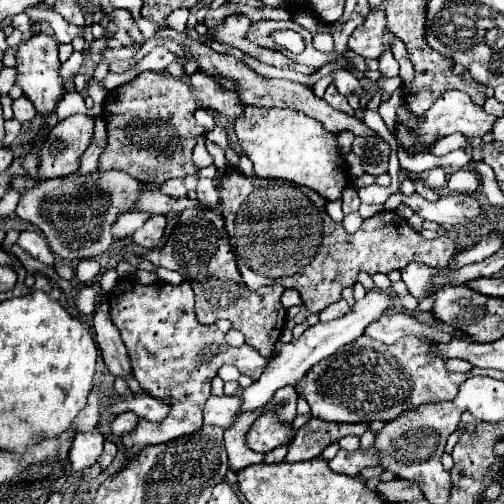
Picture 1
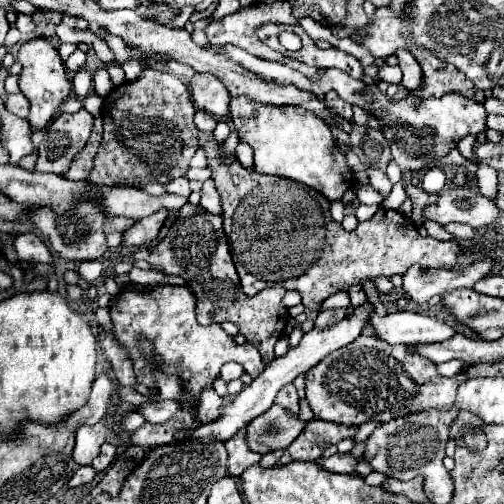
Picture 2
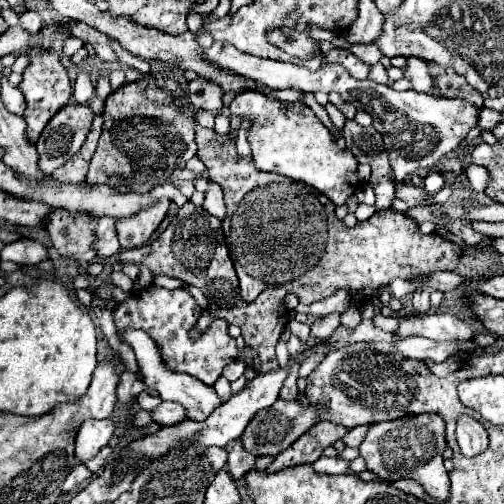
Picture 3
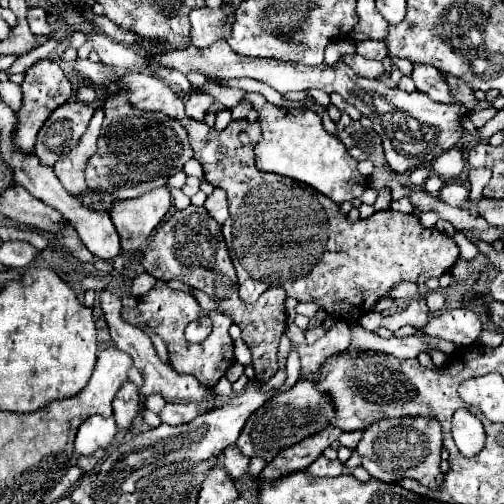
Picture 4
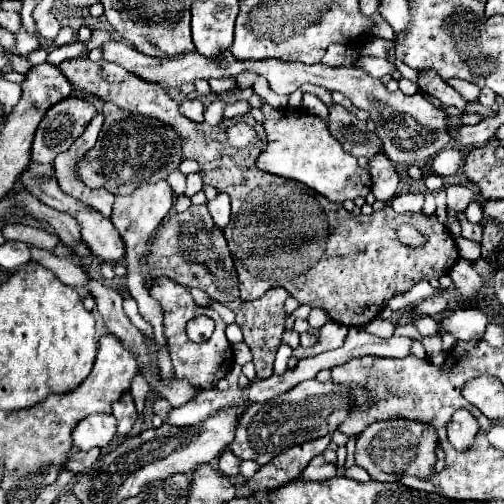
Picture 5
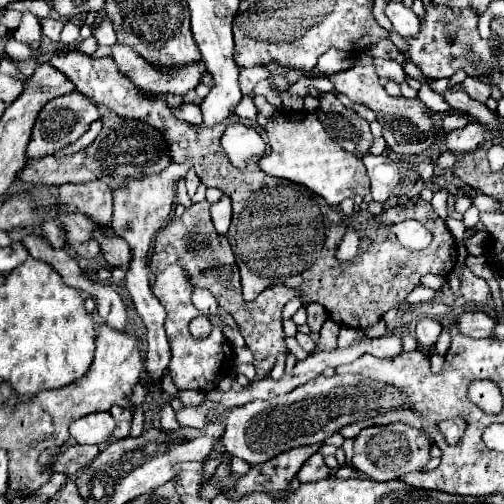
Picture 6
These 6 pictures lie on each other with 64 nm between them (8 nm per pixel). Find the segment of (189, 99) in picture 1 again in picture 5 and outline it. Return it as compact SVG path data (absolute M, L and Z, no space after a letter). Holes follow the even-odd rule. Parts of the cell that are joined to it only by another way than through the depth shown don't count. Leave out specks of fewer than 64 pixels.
M104 104L104 126L94 148L76 164L78 178L88 188L108 188L112 194L130 194L144 182L158 182L172 174L182 162L180 138L176 132L152 118L128 114L114 104Z

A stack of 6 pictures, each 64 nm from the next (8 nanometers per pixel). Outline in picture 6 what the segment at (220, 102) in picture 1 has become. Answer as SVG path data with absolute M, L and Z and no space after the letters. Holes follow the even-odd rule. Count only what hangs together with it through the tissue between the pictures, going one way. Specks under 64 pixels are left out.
M186 102L186 104L180 104L178 108L174 108L172 112L178 120L184 120L192 126L200 126L202 124L202 114L200 114L200 108L198 104L192 104L192 102Z

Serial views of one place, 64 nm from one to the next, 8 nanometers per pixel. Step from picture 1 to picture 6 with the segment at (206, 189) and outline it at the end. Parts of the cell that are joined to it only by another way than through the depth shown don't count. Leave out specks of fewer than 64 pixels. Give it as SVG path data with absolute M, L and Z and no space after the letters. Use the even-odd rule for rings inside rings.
M222 196L220 202L212 204L210 212L212 212L212 222L214 222L216 232L226 236L228 228L230 228L230 220L232 220L232 202L230 202L230 198Z

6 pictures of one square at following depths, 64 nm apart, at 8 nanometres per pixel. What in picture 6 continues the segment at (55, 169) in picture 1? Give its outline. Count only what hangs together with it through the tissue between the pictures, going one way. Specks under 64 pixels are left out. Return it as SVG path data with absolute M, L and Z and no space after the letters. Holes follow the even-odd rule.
M74 90L70 94L58 96L56 100L50 100L40 110L40 116L36 118L36 124L34 124L32 136L30 136L30 144L26 148L26 156L28 158L40 158L46 154L54 154L58 148L76 142L90 128L90 124L98 118L100 118L100 112L98 112L96 104L92 100L88 100L82 92Z

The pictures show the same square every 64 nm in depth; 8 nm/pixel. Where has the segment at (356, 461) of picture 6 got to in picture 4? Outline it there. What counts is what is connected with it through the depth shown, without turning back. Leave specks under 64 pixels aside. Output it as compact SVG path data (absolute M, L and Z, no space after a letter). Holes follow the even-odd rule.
M431 416L380 420L364 430L356 450L362 458L362 466L376 480L398 482L402 478L414 478L420 484L426 484L428 488L438 488L442 482L440 472L442 432L438 420Z

